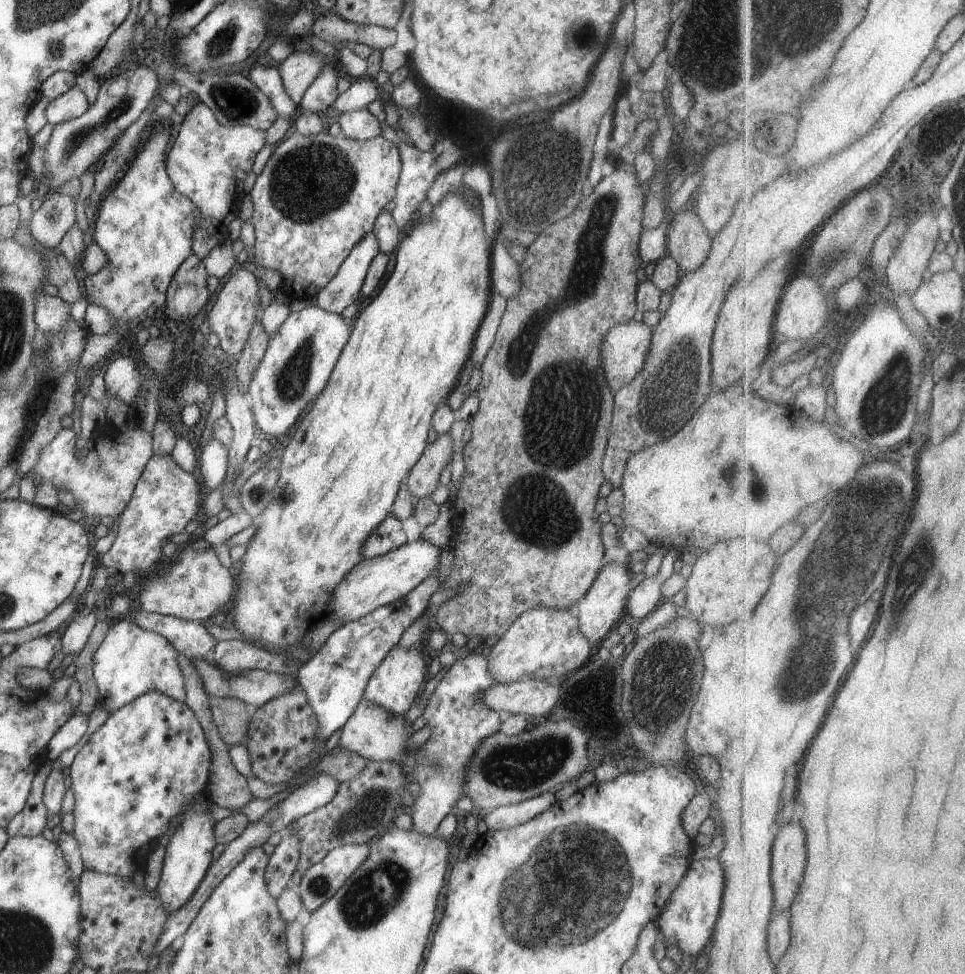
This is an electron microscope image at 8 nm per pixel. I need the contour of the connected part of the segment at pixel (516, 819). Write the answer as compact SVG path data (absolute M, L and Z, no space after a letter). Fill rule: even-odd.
M546 791L540 796L523 800L519 803L502 805L482 814L488 830L497 831L514 828L542 814L556 802L553 791Z

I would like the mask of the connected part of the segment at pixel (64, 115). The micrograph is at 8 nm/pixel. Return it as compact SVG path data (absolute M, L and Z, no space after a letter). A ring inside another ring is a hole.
M75 84L68 92L49 102L45 112L47 122L56 126L72 120L84 114L84 111L88 110L89 106L90 102L88 102L87 96Z

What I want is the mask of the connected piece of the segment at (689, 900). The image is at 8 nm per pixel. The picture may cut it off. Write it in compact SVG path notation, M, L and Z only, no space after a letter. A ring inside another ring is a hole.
M719 858L692 860L688 870L675 891L670 895L666 906L657 920L663 932L663 940L674 944L681 952L694 958L706 950L718 920L722 904L725 874Z

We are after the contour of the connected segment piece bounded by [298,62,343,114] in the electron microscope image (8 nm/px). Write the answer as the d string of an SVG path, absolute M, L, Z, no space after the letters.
M329 62L322 67L321 73L314 79L314 82L306 89L300 106L302 111L323 113L330 111L331 104L339 95L336 89L338 78L343 75L336 72L336 68Z

